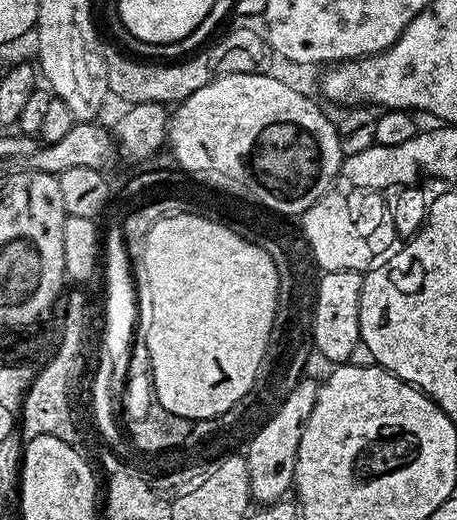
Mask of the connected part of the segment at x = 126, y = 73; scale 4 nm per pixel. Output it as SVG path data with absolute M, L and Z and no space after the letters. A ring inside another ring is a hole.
M241 26L230 32L226 38L218 40L214 46L201 50L190 62L173 62L170 66L160 66L157 62L136 62L124 58L113 46L106 45L103 53L107 64L109 93L115 99L122 98L125 104L138 102L163 102L176 104L183 101L191 92L199 92L203 84L228 74L264 74L265 66L271 59L271 51L262 35L249 26Z

